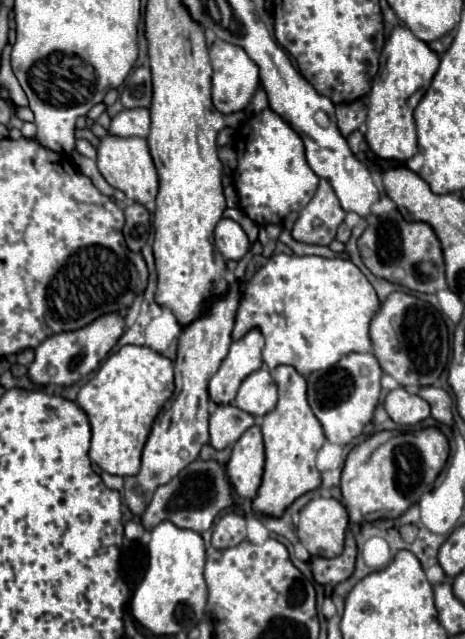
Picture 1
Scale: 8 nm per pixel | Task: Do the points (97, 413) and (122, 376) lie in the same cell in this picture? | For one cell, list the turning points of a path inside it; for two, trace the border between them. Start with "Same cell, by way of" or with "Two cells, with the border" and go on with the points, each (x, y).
Same cell, by way of (104, 410), (101, 392), (110, 388)

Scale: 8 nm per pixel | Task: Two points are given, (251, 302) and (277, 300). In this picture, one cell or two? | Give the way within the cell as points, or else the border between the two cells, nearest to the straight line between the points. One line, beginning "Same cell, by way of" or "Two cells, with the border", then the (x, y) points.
Same cell, by way of (265, 305)

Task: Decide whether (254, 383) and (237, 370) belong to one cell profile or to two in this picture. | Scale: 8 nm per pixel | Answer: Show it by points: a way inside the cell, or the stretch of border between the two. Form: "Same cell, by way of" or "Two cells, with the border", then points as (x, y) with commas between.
Two cells, with the border (235, 404), (236, 395), (242, 381), (250, 373), (265, 366)

